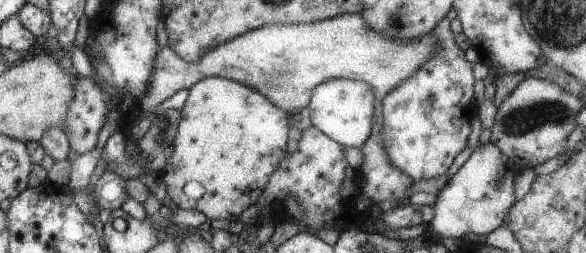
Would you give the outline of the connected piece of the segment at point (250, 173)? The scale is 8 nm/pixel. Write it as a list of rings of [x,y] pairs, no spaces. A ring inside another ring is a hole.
[[[208,76],[193,83],[188,89],[184,105],[179,109],[177,130],[169,149],[171,154],[158,171],[170,204],[178,210],[199,211],[208,220],[238,218],[242,211],[256,203],[269,175],[284,157],[289,116],[284,110],[272,105],[260,92],[244,84],[216,76]],[[188,181],[196,181],[204,187],[201,197],[193,199],[184,194],[182,186]]]

